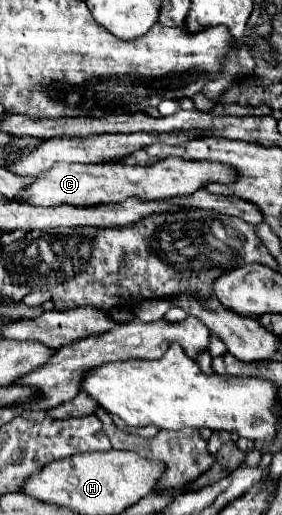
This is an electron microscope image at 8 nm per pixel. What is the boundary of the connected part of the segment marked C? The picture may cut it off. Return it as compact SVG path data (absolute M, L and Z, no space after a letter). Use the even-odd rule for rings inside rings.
M167 157L155 165L121 165L121 163L59 163L53 169L41 173L23 193L19 193L19 201L31 205L99 205L99 203L121 203L127 197L145 197L145 199L169 199L179 195L191 195L201 189L207 181L231 183L235 177L233 169L221 163L211 161L185 161L181 157Z

